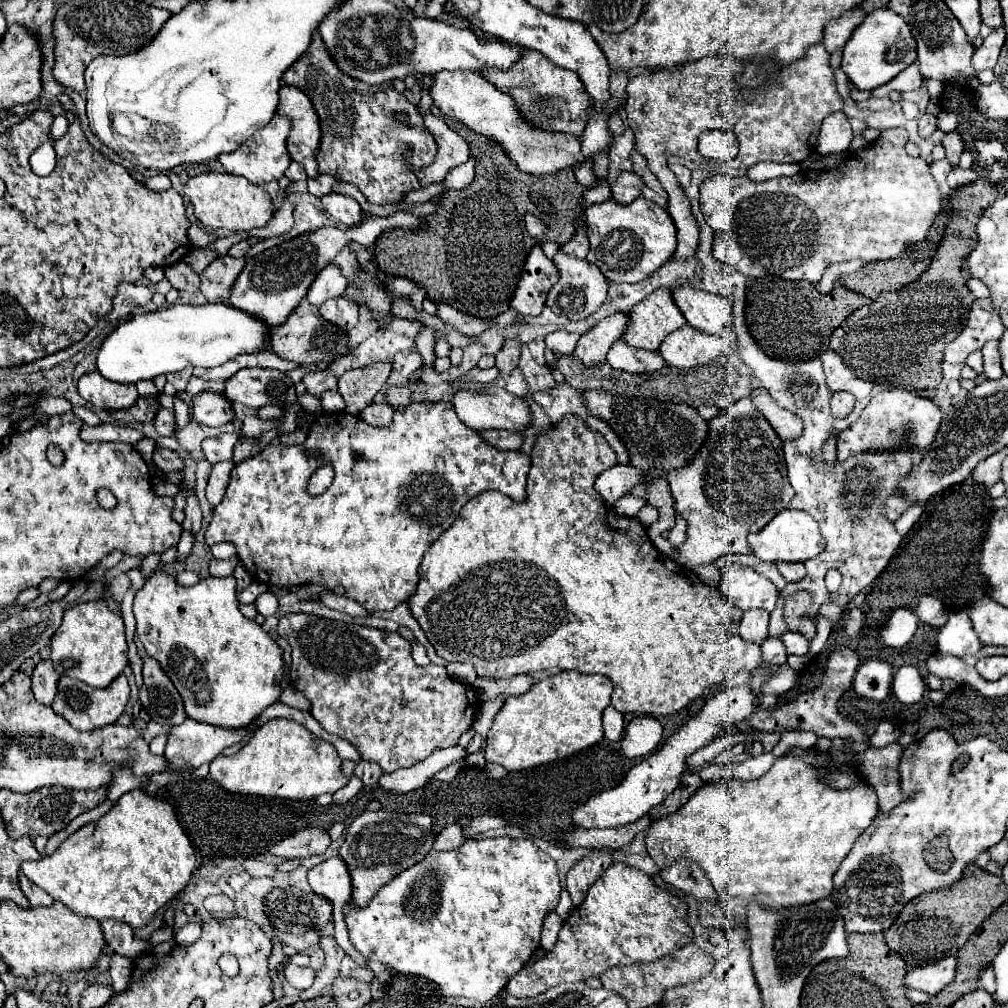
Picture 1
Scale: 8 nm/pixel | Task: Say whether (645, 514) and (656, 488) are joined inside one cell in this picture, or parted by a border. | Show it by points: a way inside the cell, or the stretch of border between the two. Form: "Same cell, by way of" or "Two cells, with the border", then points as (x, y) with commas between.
Two cells, with the border (647, 504), (652, 504), (660, 512), (658, 521), (652, 523), (652, 525), (650, 525), (650, 527), (647, 528)

